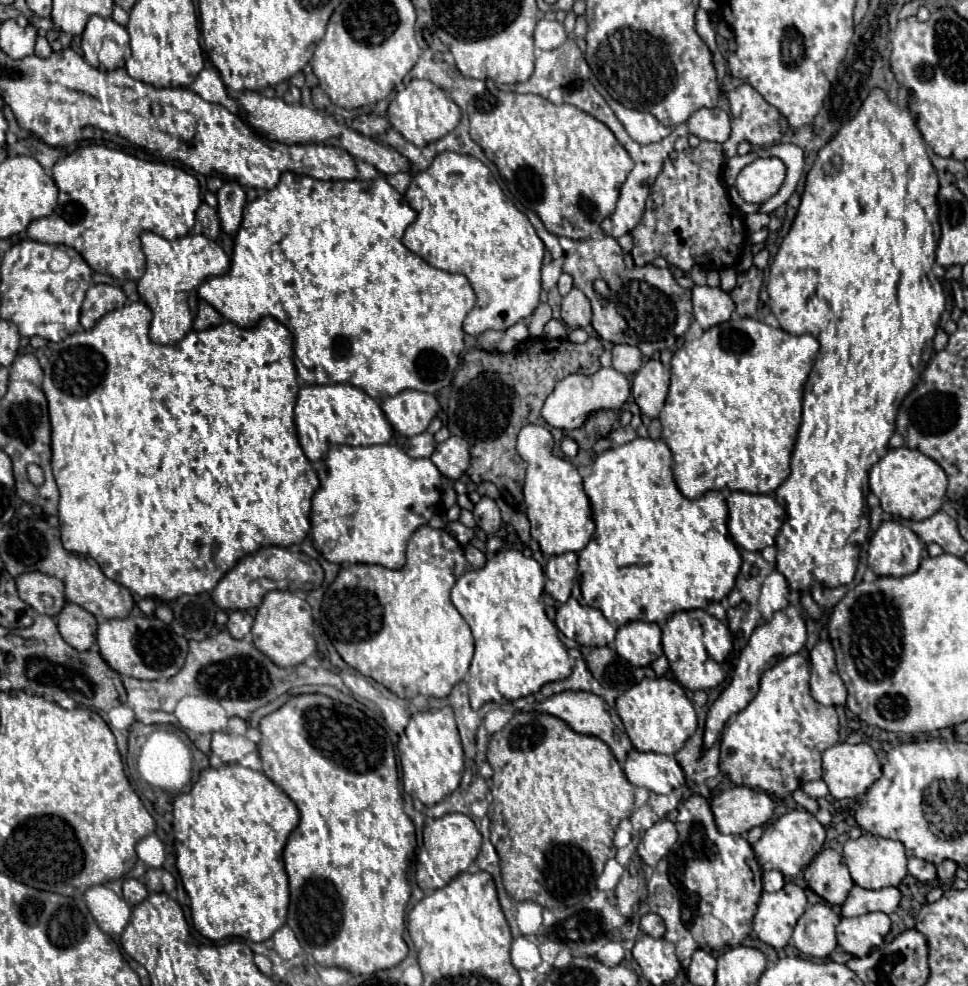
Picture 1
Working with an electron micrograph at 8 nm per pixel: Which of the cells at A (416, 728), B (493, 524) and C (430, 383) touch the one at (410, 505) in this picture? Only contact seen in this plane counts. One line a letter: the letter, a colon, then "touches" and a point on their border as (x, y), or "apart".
A: apart
B: apart
C: apart

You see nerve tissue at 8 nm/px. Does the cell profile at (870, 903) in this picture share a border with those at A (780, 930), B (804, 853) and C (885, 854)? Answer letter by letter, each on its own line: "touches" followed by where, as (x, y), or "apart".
A: apart
B: apart
C: touches (875, 889)

